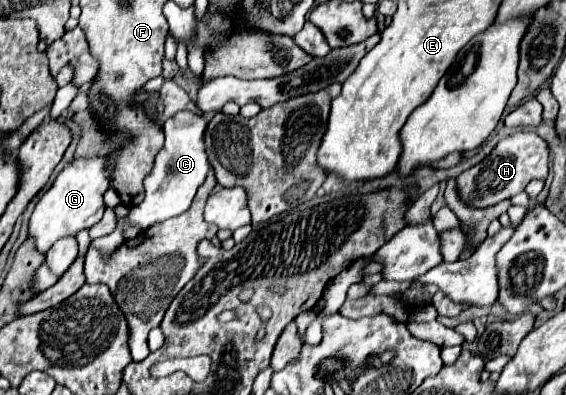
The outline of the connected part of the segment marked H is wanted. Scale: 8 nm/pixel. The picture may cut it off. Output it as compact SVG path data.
M518 131L502 139L484 161L458 175L456 179L458 195L466 205L472 205L476 209L496 205L502 199L510 199L522 193L532 179L544 181L548 177L548 161L550 161L548 143L534 131Z

